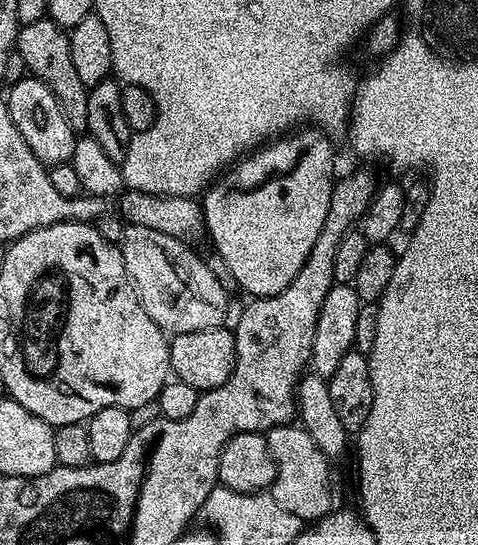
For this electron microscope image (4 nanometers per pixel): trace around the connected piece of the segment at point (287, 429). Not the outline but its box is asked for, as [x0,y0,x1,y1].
[265,423,333,522]

